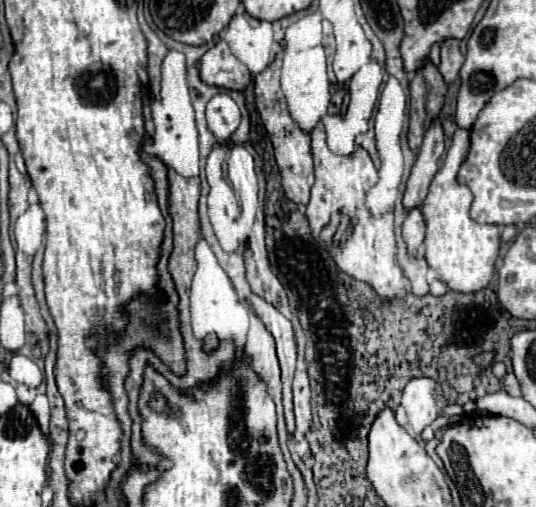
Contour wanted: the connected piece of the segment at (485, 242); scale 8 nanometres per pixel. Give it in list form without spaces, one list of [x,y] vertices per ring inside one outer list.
[[[458,129],[454,133],[452,147],[446,153],[446,163],[432,179],[428,197],[422,207],[426,219],[426,261],[432,269],[438,271],[440,281],[458,293],[474,293],[488,287],[488,283],[494,277],[494,263],[500,251],[500,227],[476,223],[470,217],[470,205],[474,195],[466,185],[458,185],[456,181],[456,173],[468,149],[470,133],[466,129]]]

